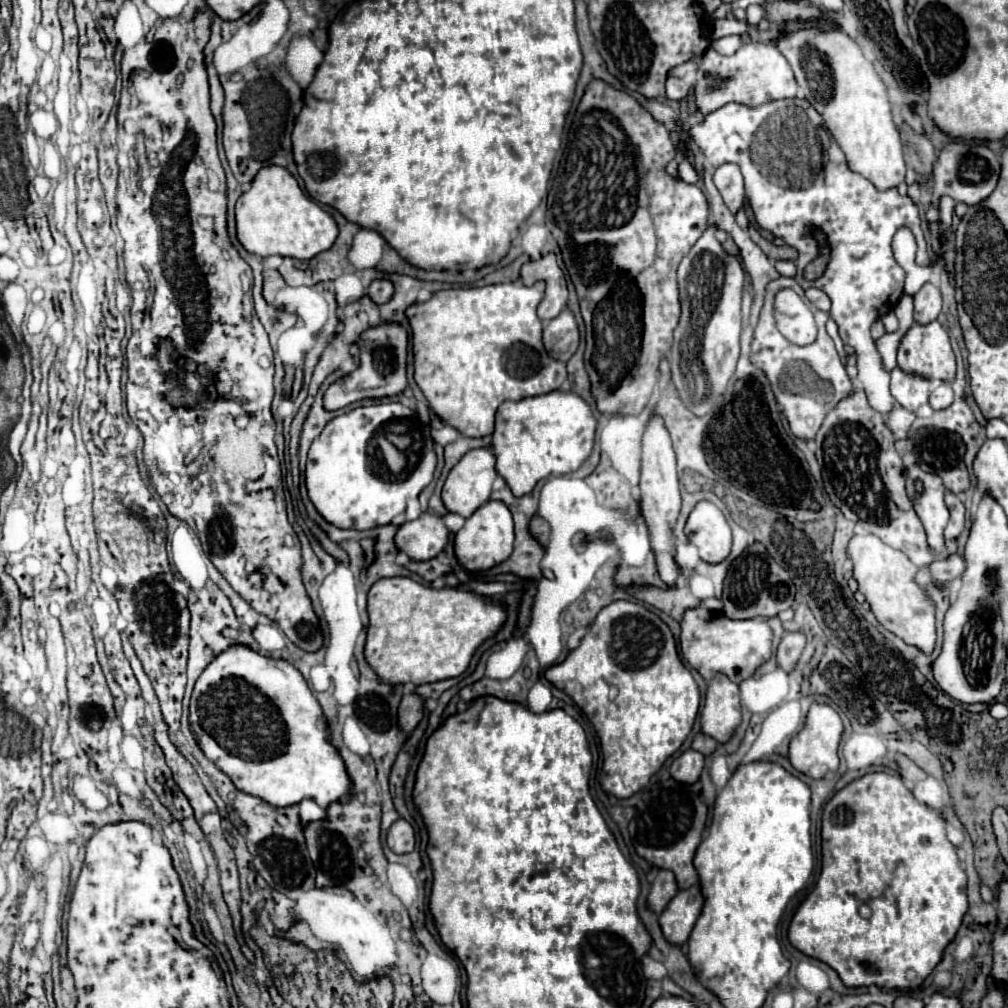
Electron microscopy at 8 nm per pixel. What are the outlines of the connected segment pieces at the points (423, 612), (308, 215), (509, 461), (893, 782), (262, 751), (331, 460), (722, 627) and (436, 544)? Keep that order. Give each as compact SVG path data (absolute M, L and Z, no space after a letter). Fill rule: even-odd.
M398 576L398 578L382 578L370 588L368 616L370 616L370 628L364 654L368 664L378 674L378 678L382 678L382 682L394 682L394 684L410 682L414 686L420 686L454 678L466 672L476 650L486 640L496 636L498 630L504 626L508 612L502 602L486 600L470 590L458 590L458 588L434 590L430 586L414 582L412 578Z
M264 166L252 180L252 188L236 202L236 232L246 250L260 258L280 254L298 260L310 260L330 250L338 236L336 220L310 200L296 178L282 166Z
M554 390L518 402L502 402L496 412L496 430L492 434L496 470L514 496L526 496L538 480L578 470L592 454L596 426L598 420L590 404L572 390Z
M874 772L874 774L866 774L854 782L850 782L846 788L842 788L840 792L834 794L834 798L824 806L822 812L822 870L820 878L814 886L814 890L808 894L808 898L800 904L800 908L796 910L790 928L788 928L788 940L794 948L798 948L800 952L804 952L810 958L816 958L824 964L828 964L832 970L838 972L840 980L848 986L848 988L858 988L858 986L880 986L880 988L916 988L922 984L922 980L936 968L936 964L942 958L944 948L948 946L948 942L956 936L960 924L962 924L962 916L968 910L968 900L966 900L966 874L960 866L960 860L956 856L956 848L952 846L952 842L946 838L946 822L936 814L936 810L922 806L912 792L902 784L900 776L892 776L888 772ZM860 904L868 904L872 908L872 916L870 918L862 918L858 914L858 906Z
M230 646L230 650L218 654L218 658L214 658L214 662L210 662L210 666L206 666L206 670L196 680L194 694L192 694L192 700L190 700L190 728L194 732L194 738L196 738L198 746L206 754L206 758L212 760L224 774L228 774L238 790L242 790L242 792L246 792L250 796L262 798L264 802L268 802L272 806L280 806L280 808L294 806L294 804L300 804L302 800L308 798L308 800L314 800L320 808L326 810L334 802L344 804L344 802L350 802L350 798L352 798L352 778L350 778L350 774L346 770L344 758L340 756L338 748L330 742L328 720L326 720L326 716L322 712L322 706L316 700L316 696L312 694L312 690L308 688L304 676L286 660L274 660L274 658L268 658L268 656L260 656L260 654L256 654L254 650L250 650L246 646Z
M380 402L354 408L326 424L308 452L306 488L316 510L330 524L352 530L368 530L390 524L394 516L404 512L408 500L418 498L418 494L432 482L434 468L436 452L426 426L418 422L416 414L408 406L400 402ZM394 426L400 426L398 430L402 430L402 434L406 436L404 440L408 440L412 434L418 436L418 440L410 442L408 446L406 466L402 468L402 472L392 472L382 462L378 464L376 456L372 456L370 452L374 432L390 430L394 434L400 434Z
M704 604L696 608L688 608L680 620L680 650L684 660L700 672L702 678L712 680L714 674L722 672L732 682L740 684L744 678L752 676L754 670L770 658L772 648L772 630L764 618L750 620L730 620L724 614L710 612Z
M422 512L420 518L404 522L396 534L396 546L412 560L436 558L448 544L450 530L436 514Z

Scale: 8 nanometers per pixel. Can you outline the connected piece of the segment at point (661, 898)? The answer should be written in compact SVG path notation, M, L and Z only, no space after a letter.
M658 870L656 880L652 882L652 890L648 894L648 906L656 914L660 914L666 904L676 896L678 892L678 882L670 870Z

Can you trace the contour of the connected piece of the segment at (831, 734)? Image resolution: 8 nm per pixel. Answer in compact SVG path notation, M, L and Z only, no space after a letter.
M812 704L804 722L804 728L792 738L788 758L792 766L810 778L824 778L826 772L838 770L838 744L842 740L844 724L840 714L828 704Z

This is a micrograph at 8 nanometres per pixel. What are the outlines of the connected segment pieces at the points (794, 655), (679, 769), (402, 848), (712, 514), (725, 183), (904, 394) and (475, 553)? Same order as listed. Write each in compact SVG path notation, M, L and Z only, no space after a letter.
M786 632L778 644L778 650L776 650L778 666L782 666L786 672L790 672L796 666L804 646L806 646L804 632Z
M686 750L682 756L678 756L672 766L670 766L670 774L674 780L678 782L686 782L686 784L694 784L700 778L700 772L704 768L704 756L696 750Z
M400 818L390 826L390 830L388 830L388 846L396 854L408 854L408 852L414 850L416 834L414 834L414 828L412 828L412 824L408 820Z
M698 502L690 512L686 528L688 540L708 564L720 564L732 550L732 532L724 514L712 502Z
M720 166L714 172L714 184L724 198L724 204L734 216L738 210L744 210L744 202L748 198L744 188L744 176L738 166Z
M898 366L892 370L890 392L910 412L916 412L922 404L928 402L930 396L928 386L930 380L916 372L904 372Z
M490 500L480 506L464 524L464 528L454 536L454 550L458 562L466 570L488 570L504 562L512 554L514 544L514 518L510 508L500 500Z

